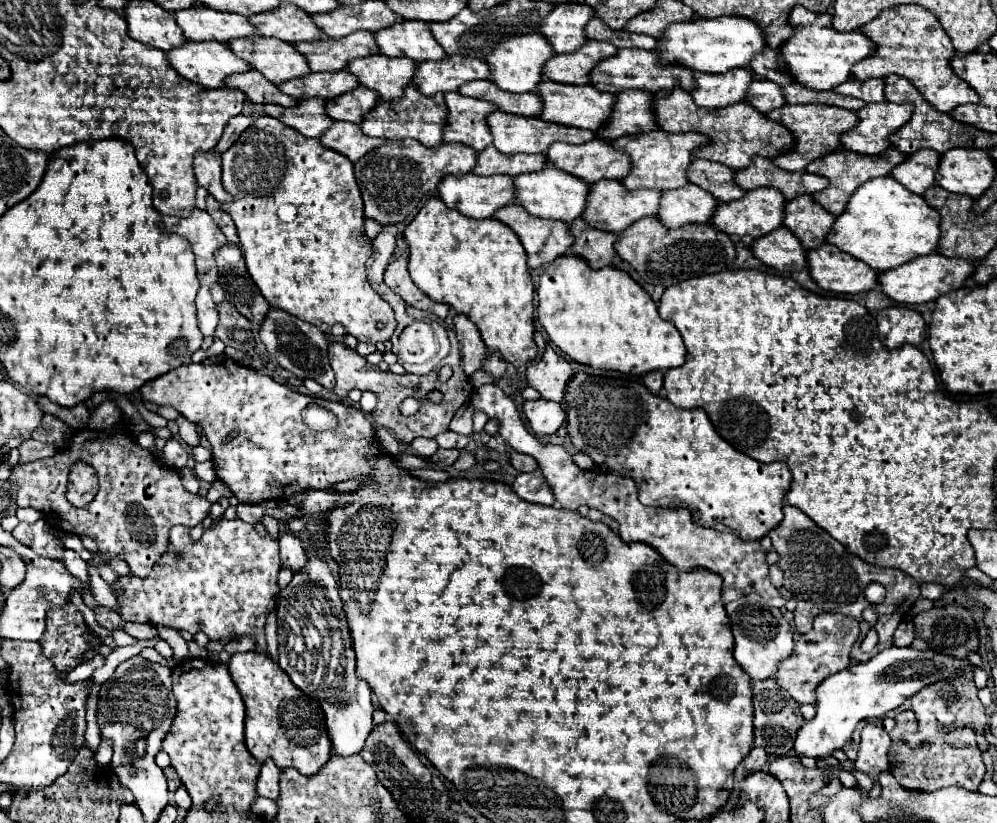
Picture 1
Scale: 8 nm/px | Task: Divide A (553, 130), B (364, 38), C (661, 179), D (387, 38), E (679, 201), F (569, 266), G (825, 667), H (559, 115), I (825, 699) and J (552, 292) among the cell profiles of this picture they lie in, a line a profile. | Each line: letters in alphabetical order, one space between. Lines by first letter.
A
B
C
D
E
F J
G
H
I

